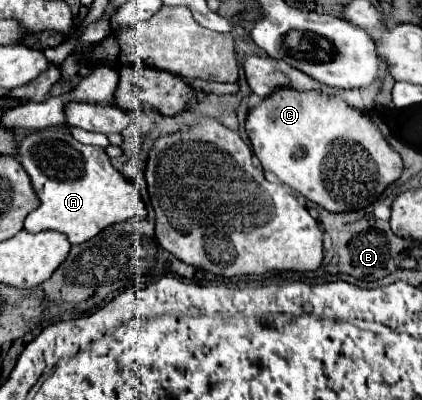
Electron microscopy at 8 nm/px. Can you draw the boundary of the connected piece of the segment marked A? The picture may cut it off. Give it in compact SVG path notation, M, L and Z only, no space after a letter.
M51 127L29 133L19 143L17 161L29 173L41 201L41 205L25 219L25 229L29 233L59 231L67 235L71 245L79 245L93 239L109 225L147 217L137 187L131 181L125 181L125 177L111 165L105 149L79 143L67 129Z

